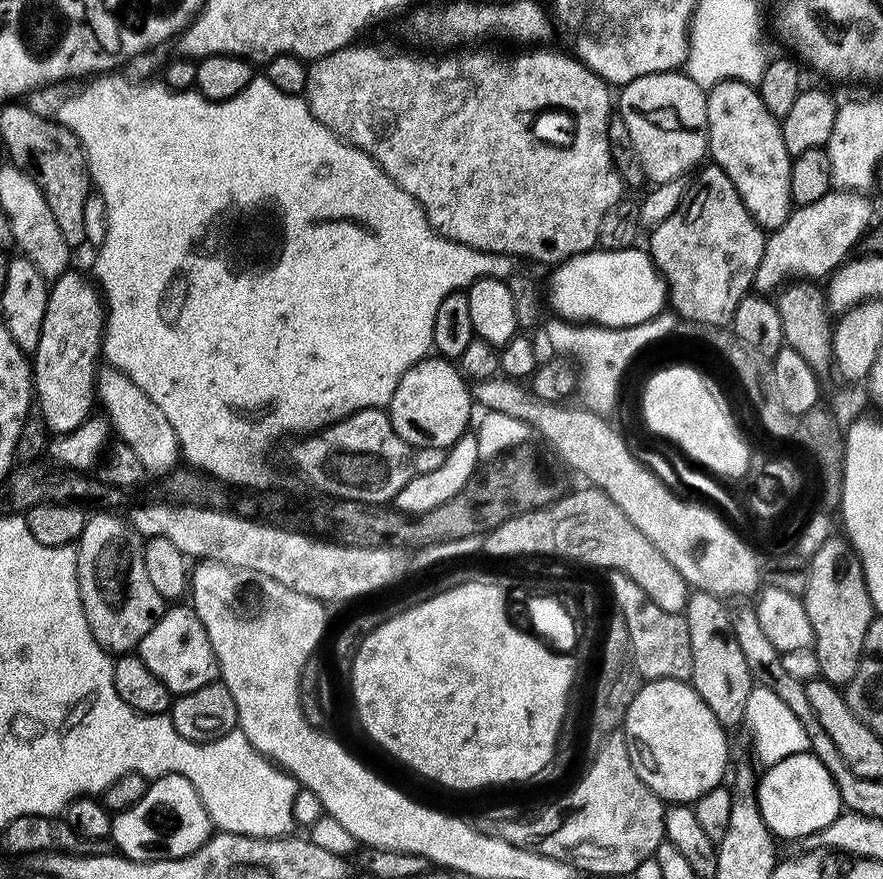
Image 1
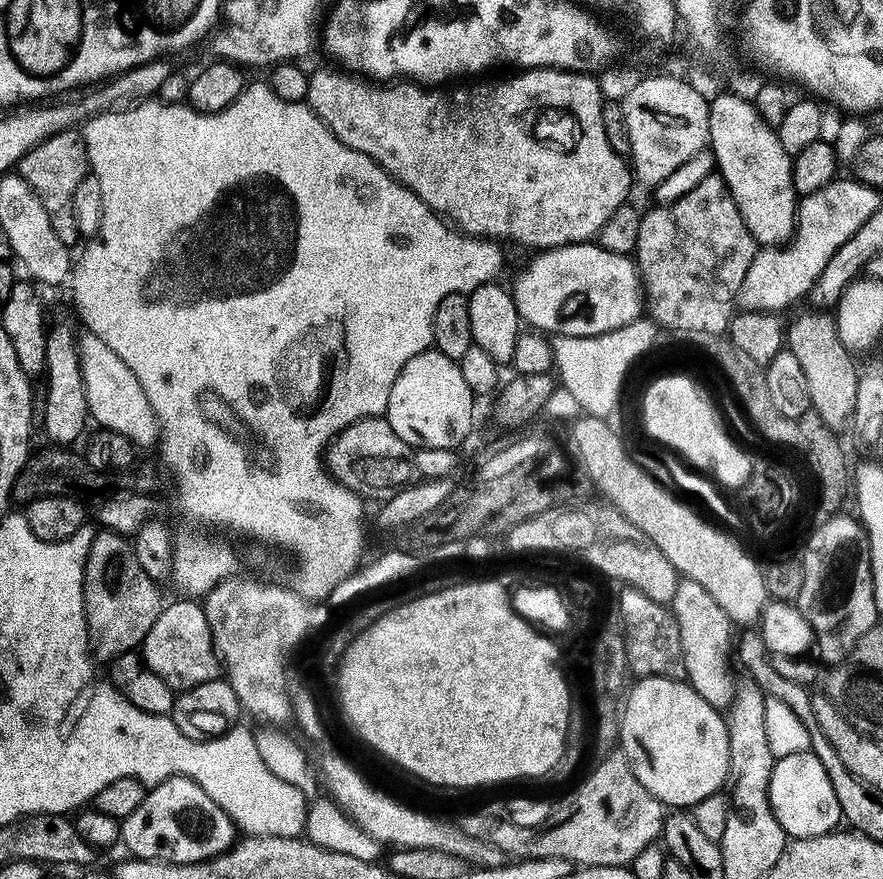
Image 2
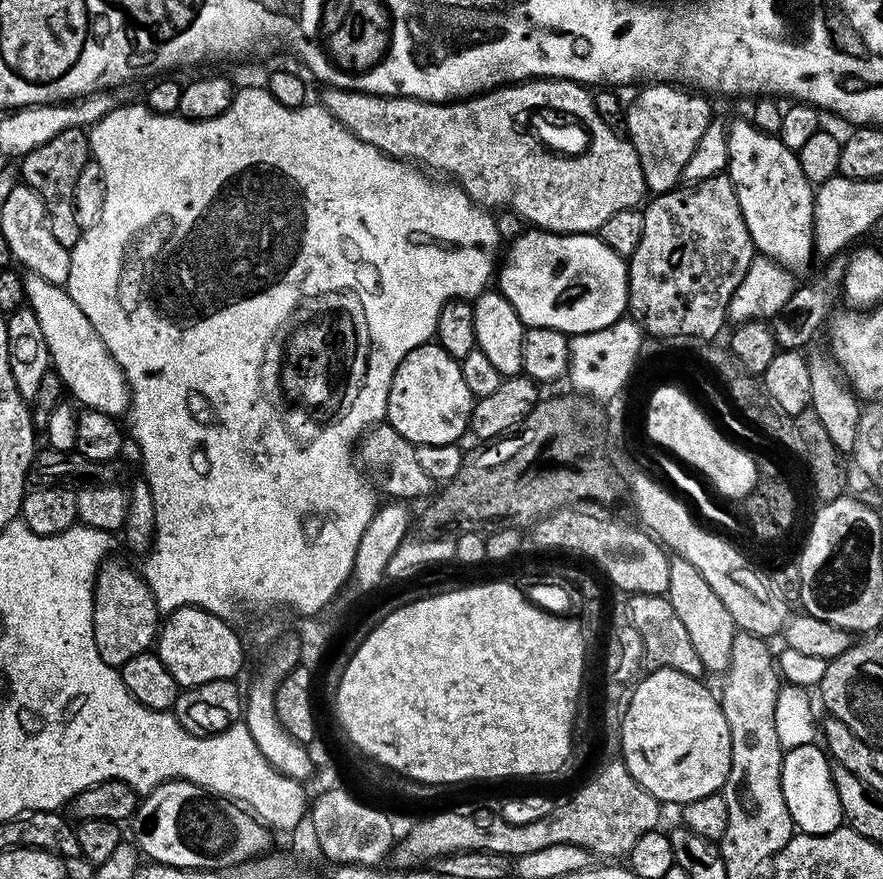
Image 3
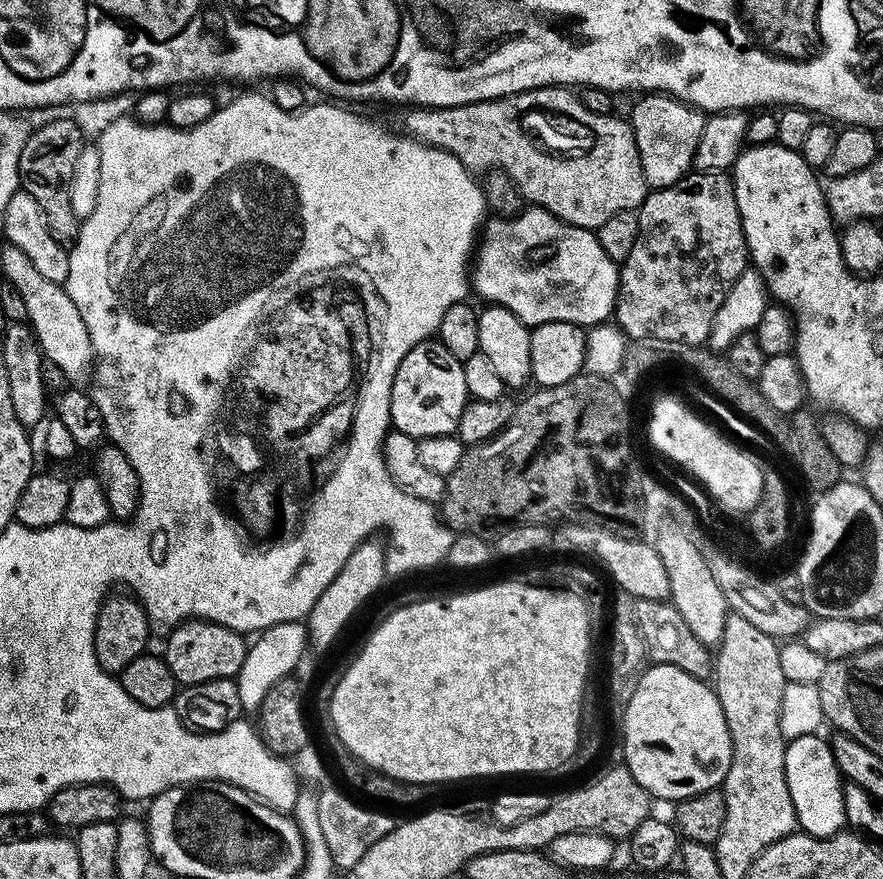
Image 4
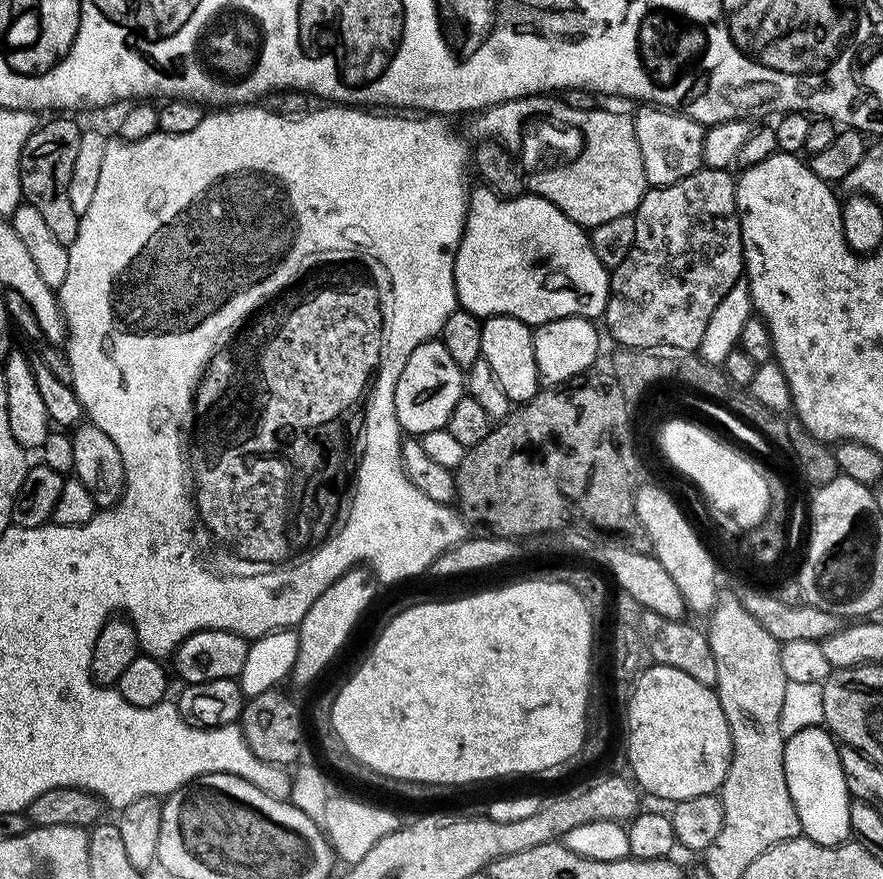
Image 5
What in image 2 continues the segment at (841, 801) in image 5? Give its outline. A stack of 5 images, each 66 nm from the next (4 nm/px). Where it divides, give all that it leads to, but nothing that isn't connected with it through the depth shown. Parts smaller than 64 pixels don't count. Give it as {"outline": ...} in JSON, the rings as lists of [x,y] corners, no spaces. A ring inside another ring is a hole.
{"outline":[[[810,750],[781,756],[772,767],[770,790],[771,808],[785,833],[793,839],[824,836],[841,823],[841,808],[829,775]]]}

